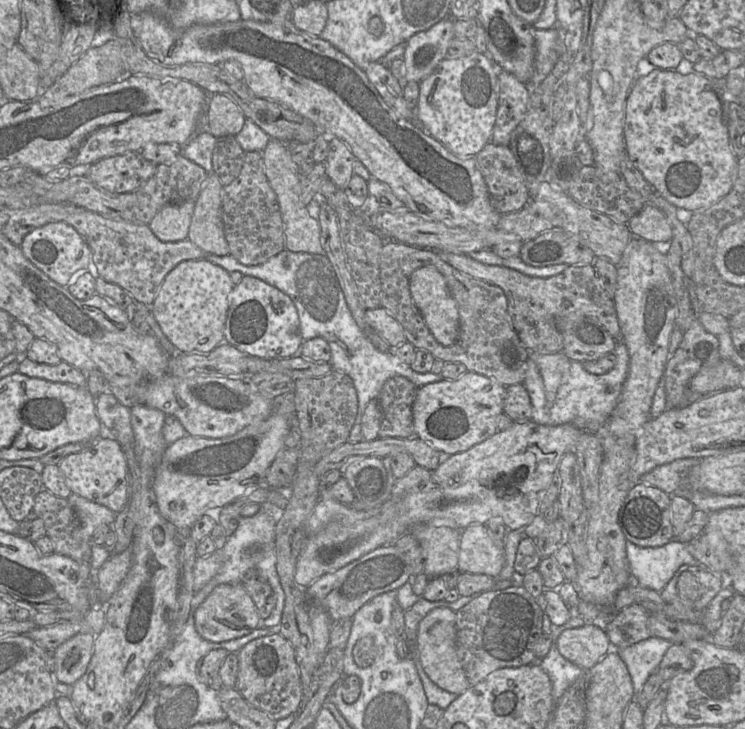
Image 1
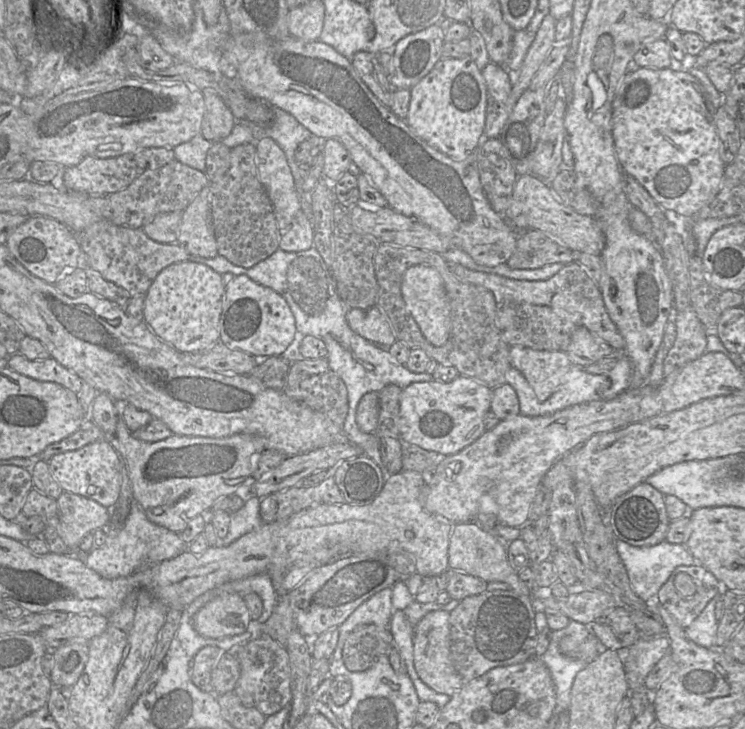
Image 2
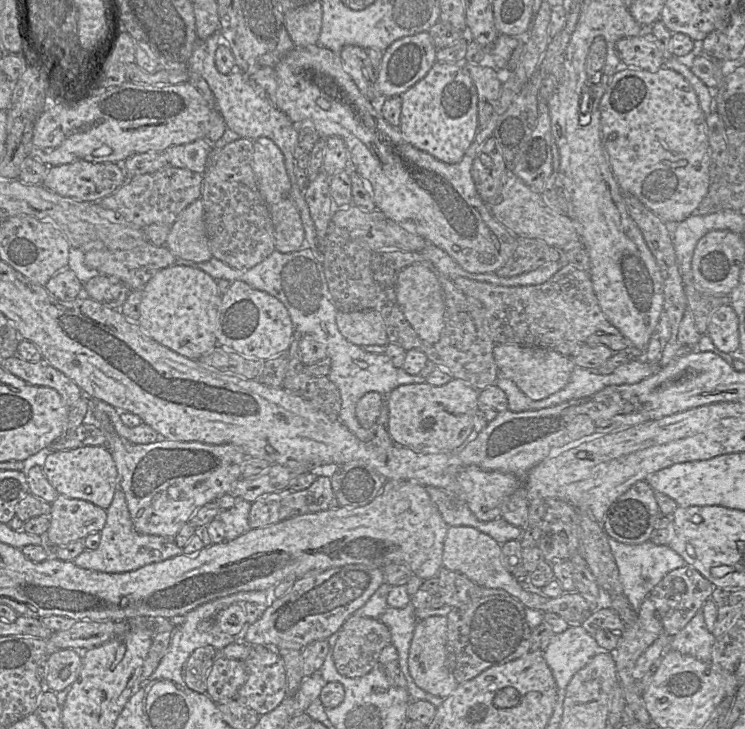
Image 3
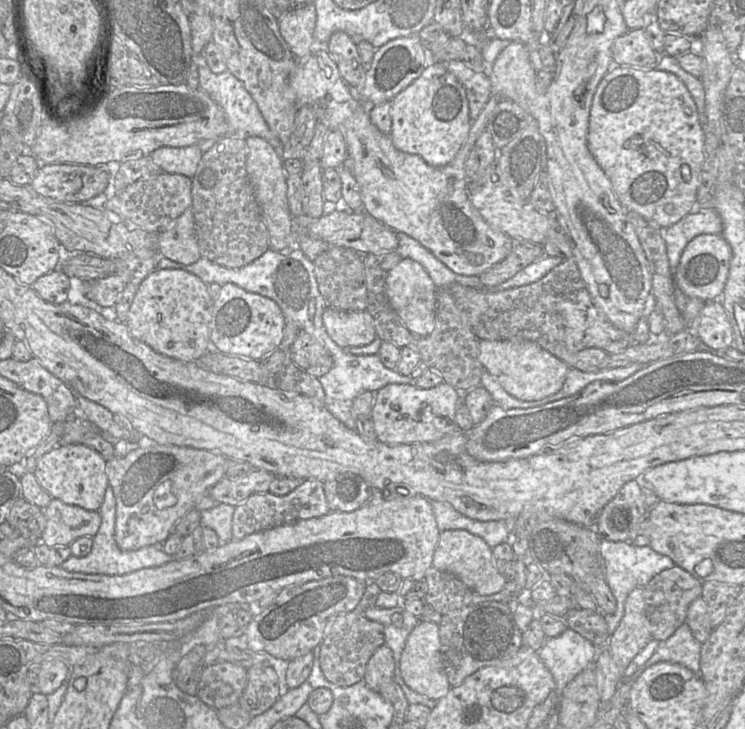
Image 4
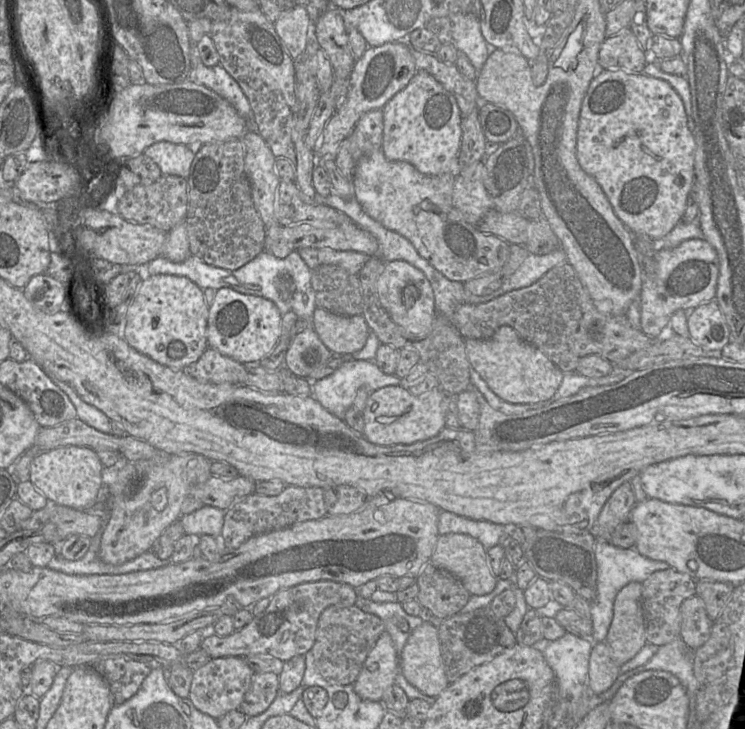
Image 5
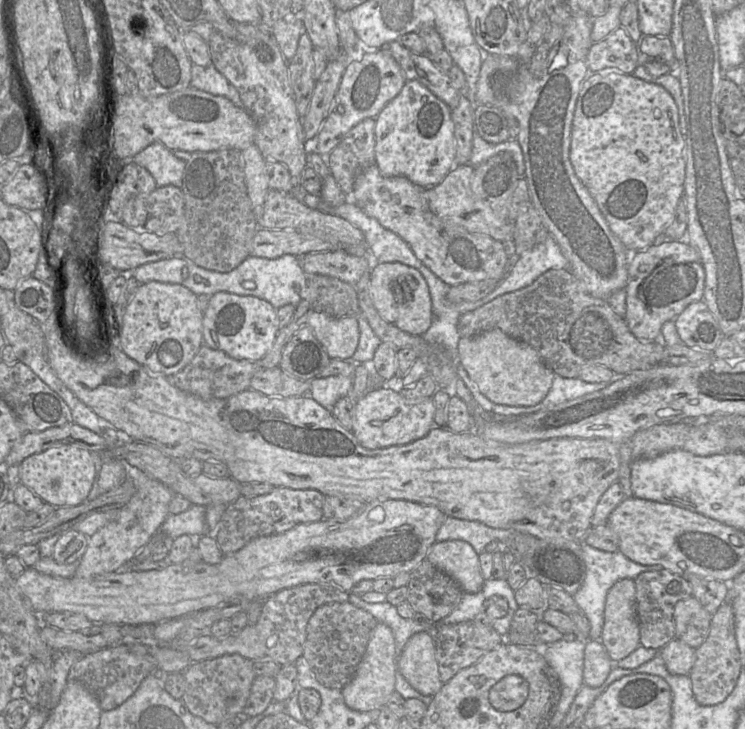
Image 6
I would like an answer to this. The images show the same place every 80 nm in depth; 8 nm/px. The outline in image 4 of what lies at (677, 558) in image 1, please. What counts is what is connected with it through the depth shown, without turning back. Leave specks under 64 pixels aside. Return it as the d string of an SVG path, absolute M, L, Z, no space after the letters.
M601 538L599 546L604 562L605 580L616 599L615 612L605 615L608 633L611 635L623 616L629 593L635 588L645 587L654 576L676 565L670 557L655 552L649 545L637 546L631 542L611 542Z

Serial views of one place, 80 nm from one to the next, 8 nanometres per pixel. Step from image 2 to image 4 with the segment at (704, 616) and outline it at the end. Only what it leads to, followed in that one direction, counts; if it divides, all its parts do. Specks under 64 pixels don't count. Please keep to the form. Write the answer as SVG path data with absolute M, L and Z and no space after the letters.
M684 623L676 632L664 642L660 642L657 650L651 658L641 666L637 675L659 662L670 662L680 664L695 672L700 670L702 644L695 639L689 626Z

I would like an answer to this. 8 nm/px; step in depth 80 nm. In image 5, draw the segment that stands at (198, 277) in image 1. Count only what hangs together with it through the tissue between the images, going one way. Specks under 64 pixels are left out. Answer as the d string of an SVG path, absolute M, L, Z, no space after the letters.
M145 276L127 312L124 340L139 353L174 371L193 365L207 349L209 306L203 290L182 276Z

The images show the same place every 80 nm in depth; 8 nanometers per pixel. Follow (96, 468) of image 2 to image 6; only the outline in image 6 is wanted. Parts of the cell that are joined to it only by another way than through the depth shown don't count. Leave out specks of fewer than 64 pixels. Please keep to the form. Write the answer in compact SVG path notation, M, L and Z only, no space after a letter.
M62 445L25 458L19 465L20 483L55 508L82 504L92 489L96 468L90 451Z

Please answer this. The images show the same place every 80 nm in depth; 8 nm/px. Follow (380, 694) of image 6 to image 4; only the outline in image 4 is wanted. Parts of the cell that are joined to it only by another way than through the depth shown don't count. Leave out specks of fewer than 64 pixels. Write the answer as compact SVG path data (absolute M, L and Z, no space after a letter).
M383 644L370 658L364 681L371 690L379 692L384 684L394 678L394 671L393 651L389 646Z

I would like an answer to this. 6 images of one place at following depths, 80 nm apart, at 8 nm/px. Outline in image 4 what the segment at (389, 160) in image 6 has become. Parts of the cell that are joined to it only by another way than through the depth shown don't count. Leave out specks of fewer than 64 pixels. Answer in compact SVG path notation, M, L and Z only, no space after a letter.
M431 61L419 78L391 100L392 128L389 134L393 145L401 152L415 154L434 167L442 167L453 161L466 142L472 123L469 103L464 86L446 68L448 62Z

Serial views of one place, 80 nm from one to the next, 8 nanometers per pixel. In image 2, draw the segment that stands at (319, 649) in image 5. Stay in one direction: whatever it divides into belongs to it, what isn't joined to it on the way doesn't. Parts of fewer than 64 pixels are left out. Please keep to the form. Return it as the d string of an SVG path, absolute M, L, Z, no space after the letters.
M374 624L357 626L348 636L342 652L345 667L351 672L370 669L382 654L389 654L393 641L390 629Z

